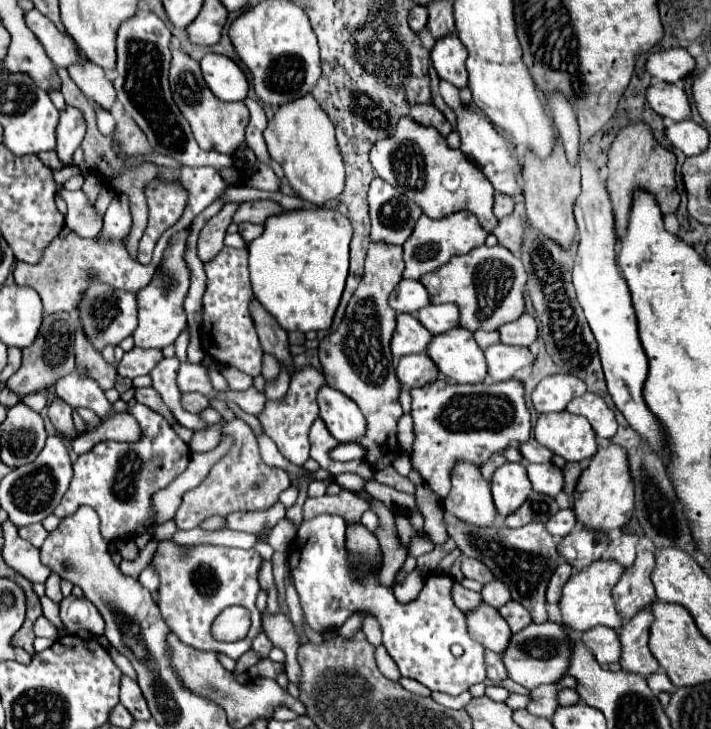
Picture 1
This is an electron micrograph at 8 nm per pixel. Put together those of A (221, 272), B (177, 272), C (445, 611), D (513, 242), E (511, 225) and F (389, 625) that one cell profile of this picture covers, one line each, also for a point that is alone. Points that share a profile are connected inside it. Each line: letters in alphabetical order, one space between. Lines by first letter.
A
B
C F
D E

